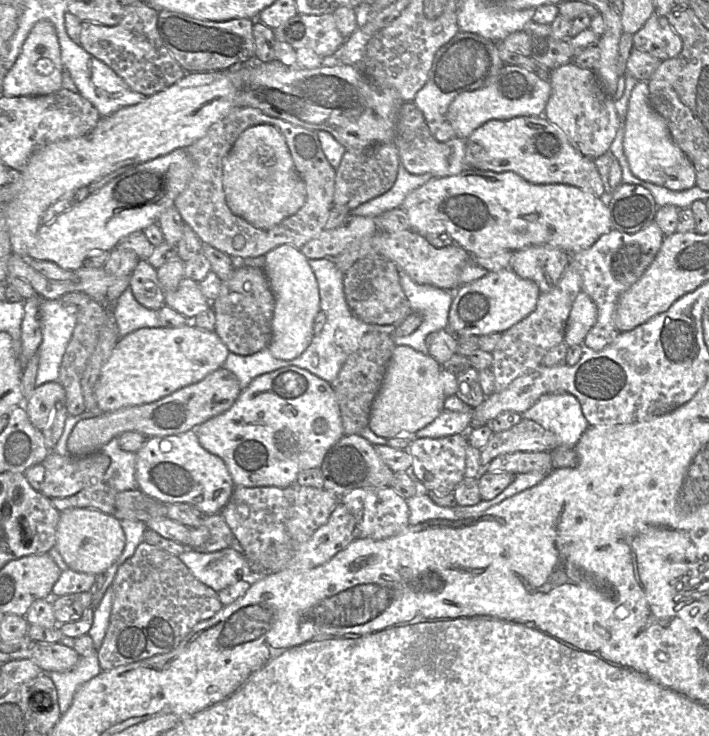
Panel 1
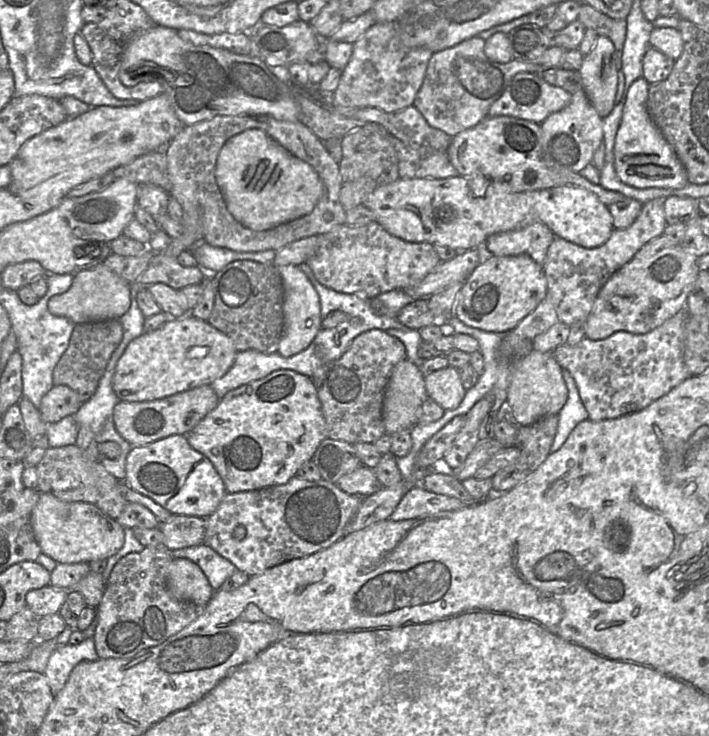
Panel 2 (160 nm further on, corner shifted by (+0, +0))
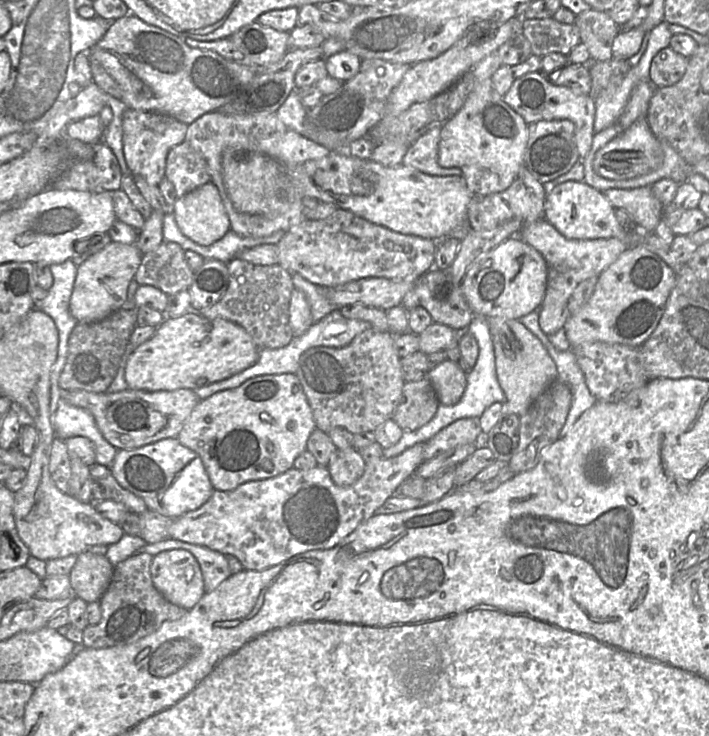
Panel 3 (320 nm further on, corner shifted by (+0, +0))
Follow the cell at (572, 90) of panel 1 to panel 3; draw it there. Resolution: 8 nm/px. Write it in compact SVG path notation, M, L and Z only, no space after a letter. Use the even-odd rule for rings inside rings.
M570 120L538 121L528 126L525 166L541 183L548 183L566 174L578 161L575 126Z

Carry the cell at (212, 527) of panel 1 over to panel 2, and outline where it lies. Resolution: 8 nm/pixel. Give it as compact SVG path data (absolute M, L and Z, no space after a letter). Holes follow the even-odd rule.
M174 514L158 528L164 534L164 545L177 550L203 543L206 518Z

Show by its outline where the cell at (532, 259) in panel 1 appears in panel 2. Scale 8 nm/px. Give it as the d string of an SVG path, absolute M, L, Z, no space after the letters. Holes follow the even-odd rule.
M535 222L514 230L490 235L485 248L497 257L529 255L543 267L547 250L556 236L543 223Z

